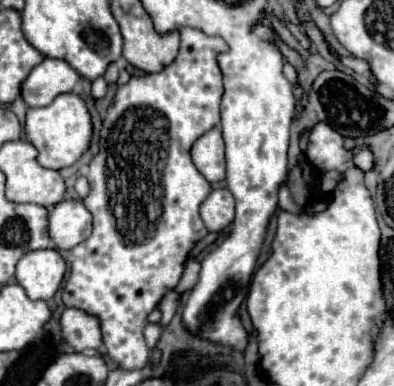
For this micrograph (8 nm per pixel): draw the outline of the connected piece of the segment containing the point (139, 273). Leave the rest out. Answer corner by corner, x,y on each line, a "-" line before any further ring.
182,28
180,52
170,66
158,74
134,76
128,84
118,88
102,124
100,152
90,162
90,194
84,198
84,204
94,216
94,230
88,240
72,248
74,262
62,300
66,308
84,310
100,320
104,352
114,362
122,364
124,370
136,370
146,364
150,354
142,334
146,316
176,288
190,250
208,234
200,218
200,204
212,192
212,186
192,164
190,146
220,122
220,98
224,88
216,54
224,50
226,42
222,38
210,38
200,30

